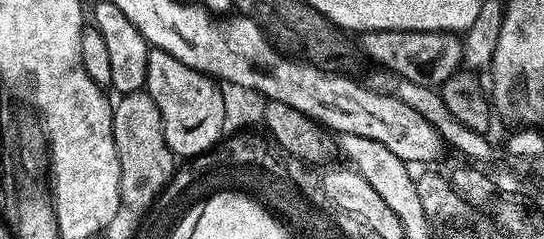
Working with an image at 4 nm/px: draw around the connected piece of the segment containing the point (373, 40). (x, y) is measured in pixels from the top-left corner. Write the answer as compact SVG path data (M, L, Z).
M366 30L360 38L362 48L375 61L382 62L387 69L401 78L406 78L413 86L441 88L453 73L462 69L465 61L462 35L452 30Z

